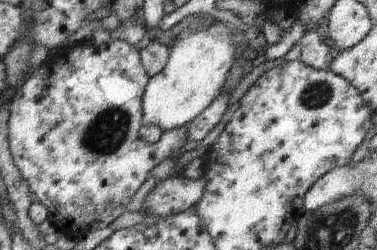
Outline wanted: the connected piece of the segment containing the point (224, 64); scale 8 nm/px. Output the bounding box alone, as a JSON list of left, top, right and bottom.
[142,22,247,132]

